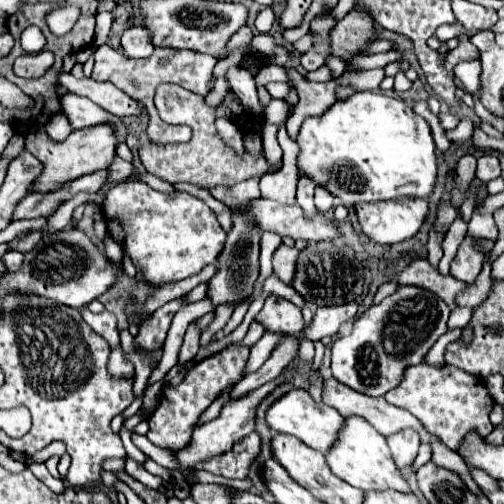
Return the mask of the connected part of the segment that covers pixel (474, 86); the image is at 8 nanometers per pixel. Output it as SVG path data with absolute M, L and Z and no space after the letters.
M466 60L466 62L456 64L454 76L464 84L464 88L468 92L478 90L478 86L480 86L480 80L478 80L478 76L480 76L480 60Z

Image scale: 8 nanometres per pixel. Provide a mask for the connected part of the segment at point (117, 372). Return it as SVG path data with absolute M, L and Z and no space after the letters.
M118 348L110 354L108 372L114 378L132 378L134 376L134 366L130 362L126 362L125 356L122 356L122 348Z

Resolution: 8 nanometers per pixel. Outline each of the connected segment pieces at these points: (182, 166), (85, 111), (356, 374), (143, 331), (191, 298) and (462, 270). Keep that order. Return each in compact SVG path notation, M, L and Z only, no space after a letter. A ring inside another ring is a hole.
M162 84L156 90L154 104L160 112L160 118L164 122L176 122L176 124L190 124L192 128L192 140L176 146L154 146L154 144L144 144L140 148L140 158L146 166L146 170L170 184L176 182L190 182L198 188L216 188L216 186L234 186L240 184L248 178L262 176L268 172L268 164L264 156L252 156L252 154L242 154L238 156L232 148L228 148L220 136L216 134L214 128L214 108L208 108L202 100L202 96L196 96L180 86L172 84Z
M68 92L68 94L60 94L58 100L60 100L64 116L68 118L70 126L74 130L76 128L94 126L94 124L100 124L100 122L110 122L114 126L114 130L116 130L118 142L126 140L126 128L124 128L122 120L116 118L116 116L112 116L112 114L108 114L106 110L102 110L100 106L96 106L88 98L82 98L82 96L76 96L76 94Z
M398 284L392 296L384 298L378 306L370 306L354 320L352 334L342 336L332 344L332 376L362 394L384 396L402 380L404 368L422 362L424 354L446 332L448 316L448 304L430 290ZM386 332L392 342L390 350L384 342Z
M176 298L164 306L160 306L156 312L152 312L146 320L140 322L140 332L134 336L134 344L138 350L154 350L164 344L166 332L172 324L174 314L184 306L184 298Z
M208 282L199 284L185 296L185 304L194 303L204 299L206 297L207 290L208 290Z
M464 238L464 242L458 248L456 258L452 260L450 274L458 280L464 280L464 282L472 284L482 270L482 260L484 260L484 254L476 252L472 248L472 238Z

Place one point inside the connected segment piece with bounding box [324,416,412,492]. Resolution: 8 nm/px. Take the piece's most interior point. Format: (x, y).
(360, 455)

